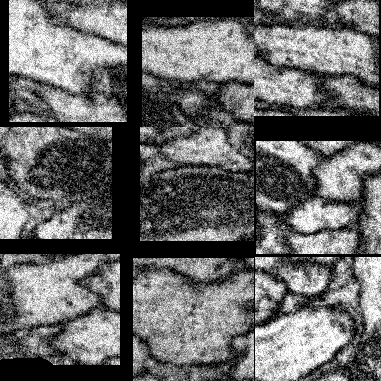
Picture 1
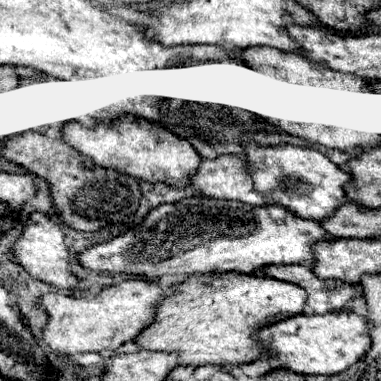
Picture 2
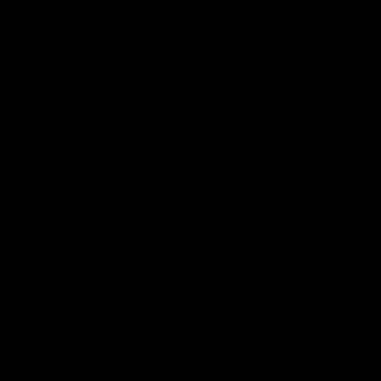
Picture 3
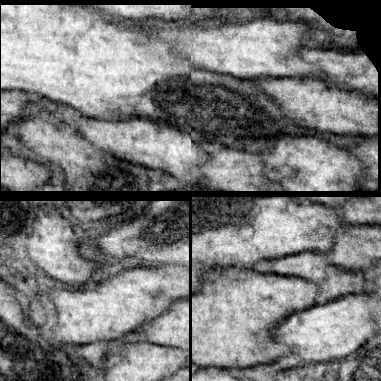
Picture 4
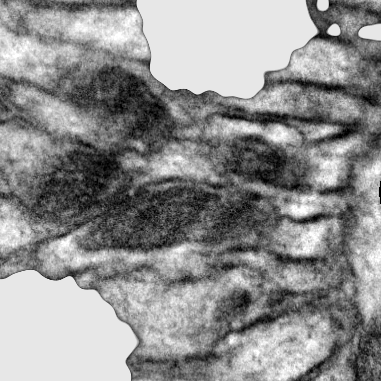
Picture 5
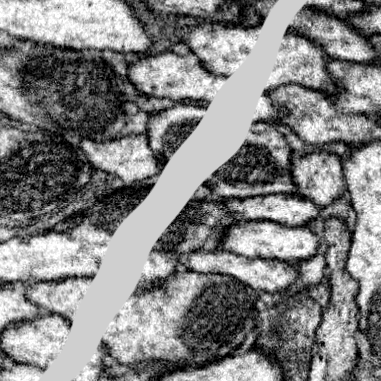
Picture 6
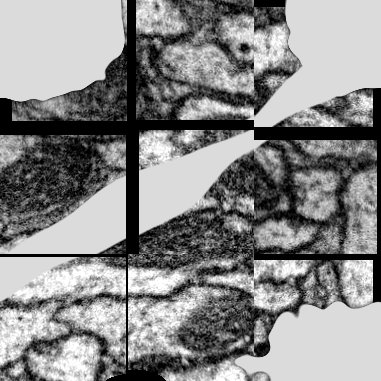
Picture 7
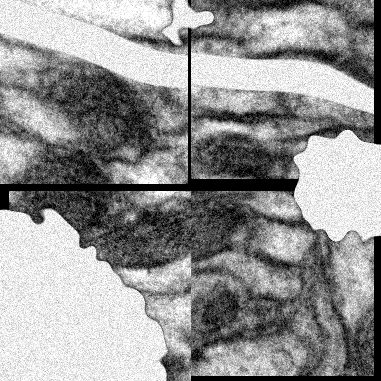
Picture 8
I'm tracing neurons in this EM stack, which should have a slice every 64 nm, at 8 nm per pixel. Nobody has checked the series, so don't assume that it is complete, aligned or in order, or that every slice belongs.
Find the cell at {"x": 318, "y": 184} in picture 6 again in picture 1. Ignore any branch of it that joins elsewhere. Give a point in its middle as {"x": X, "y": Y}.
{"x": 340, "y": 177}

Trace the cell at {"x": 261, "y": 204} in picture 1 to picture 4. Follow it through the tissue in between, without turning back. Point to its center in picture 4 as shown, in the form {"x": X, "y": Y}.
{"x": 323, "y": 175}

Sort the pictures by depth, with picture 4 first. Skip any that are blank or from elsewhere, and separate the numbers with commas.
4, 2, 1, 5, 8, 7, 6

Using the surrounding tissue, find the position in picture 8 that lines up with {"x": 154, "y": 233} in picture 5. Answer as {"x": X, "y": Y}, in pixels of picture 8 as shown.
{"x": 156, "y": 253}

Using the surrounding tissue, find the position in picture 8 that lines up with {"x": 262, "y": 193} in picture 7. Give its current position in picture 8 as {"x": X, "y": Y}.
{"x": 248, "y": 162}

